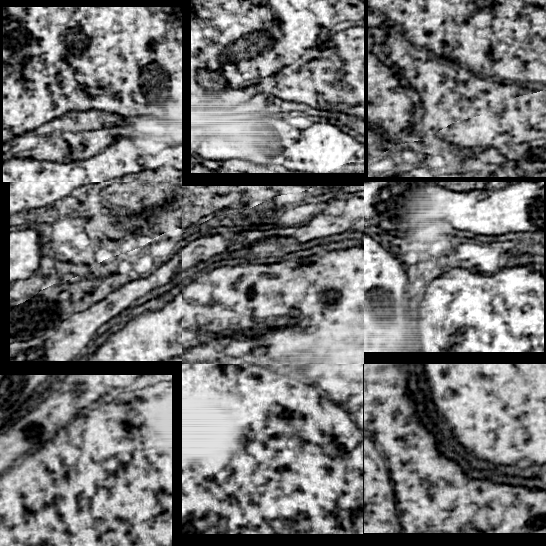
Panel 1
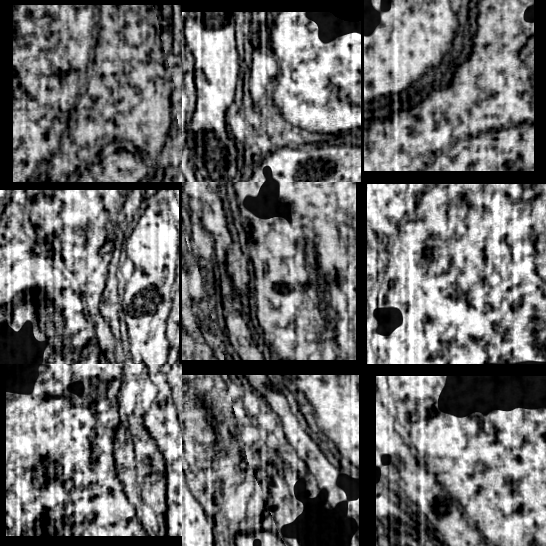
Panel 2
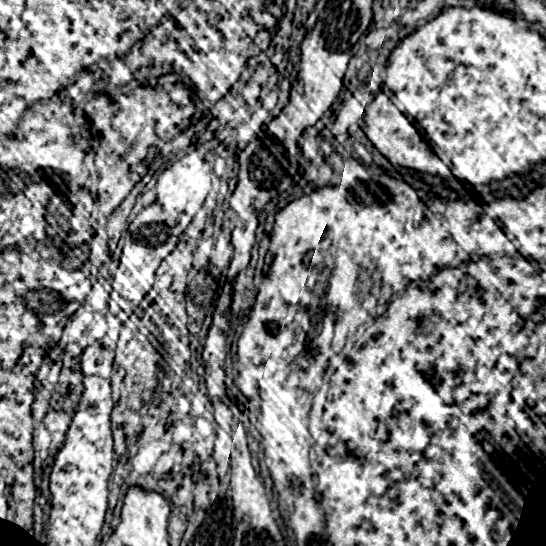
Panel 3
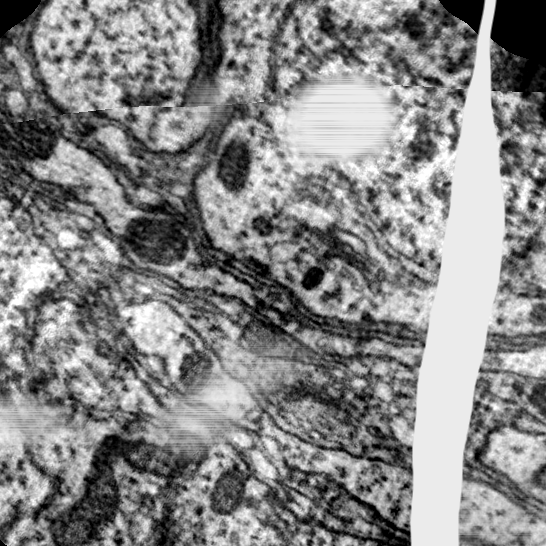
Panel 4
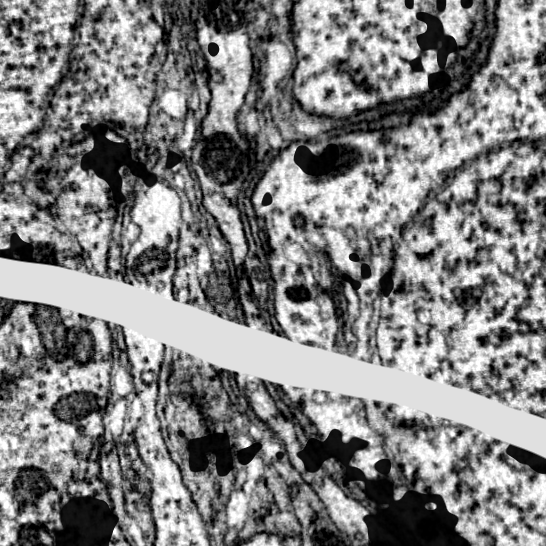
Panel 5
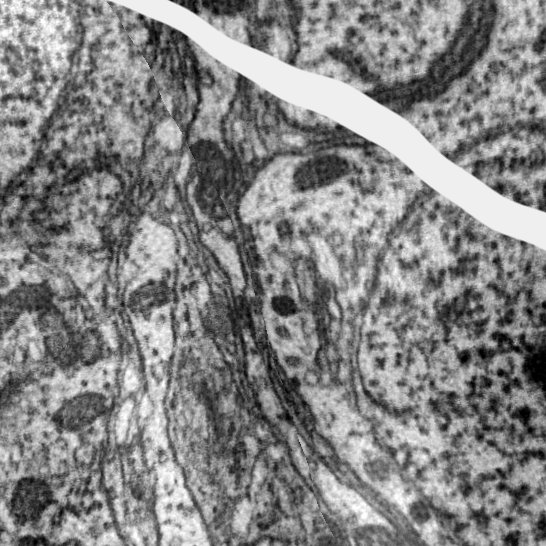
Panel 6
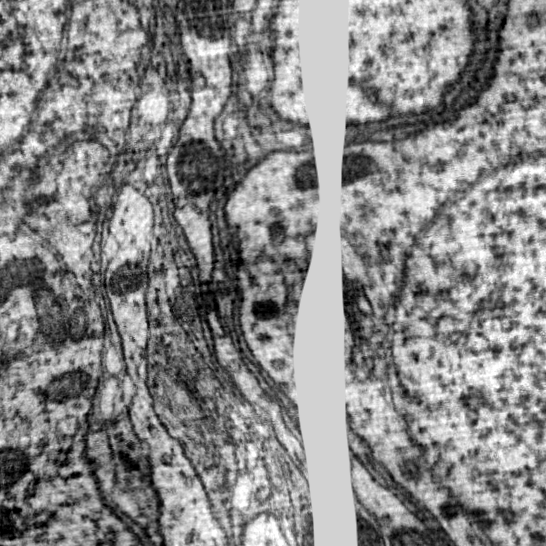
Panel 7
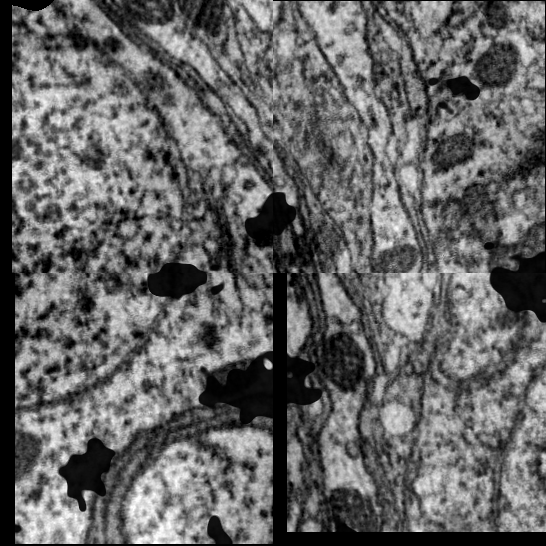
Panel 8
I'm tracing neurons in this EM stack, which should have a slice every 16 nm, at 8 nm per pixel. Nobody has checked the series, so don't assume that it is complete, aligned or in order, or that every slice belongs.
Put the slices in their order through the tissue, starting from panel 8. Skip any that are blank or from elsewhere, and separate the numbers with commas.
8, 7, 6, 5, 4, 3, 2, 1

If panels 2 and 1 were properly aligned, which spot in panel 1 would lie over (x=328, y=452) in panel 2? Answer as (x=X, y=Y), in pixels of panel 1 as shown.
(x=111, y=324)

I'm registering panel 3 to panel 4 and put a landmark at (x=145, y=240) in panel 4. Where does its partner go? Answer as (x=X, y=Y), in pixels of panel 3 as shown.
(x=267, y=155)

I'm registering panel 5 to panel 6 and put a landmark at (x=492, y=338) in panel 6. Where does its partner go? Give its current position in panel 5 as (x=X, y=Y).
(x=511, y=321)

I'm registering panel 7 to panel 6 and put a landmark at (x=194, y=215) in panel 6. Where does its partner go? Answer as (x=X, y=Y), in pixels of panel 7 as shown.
(x=171, y=187)

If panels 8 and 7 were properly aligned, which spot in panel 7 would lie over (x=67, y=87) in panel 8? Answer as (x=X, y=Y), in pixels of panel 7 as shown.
(x=494, y=470)

